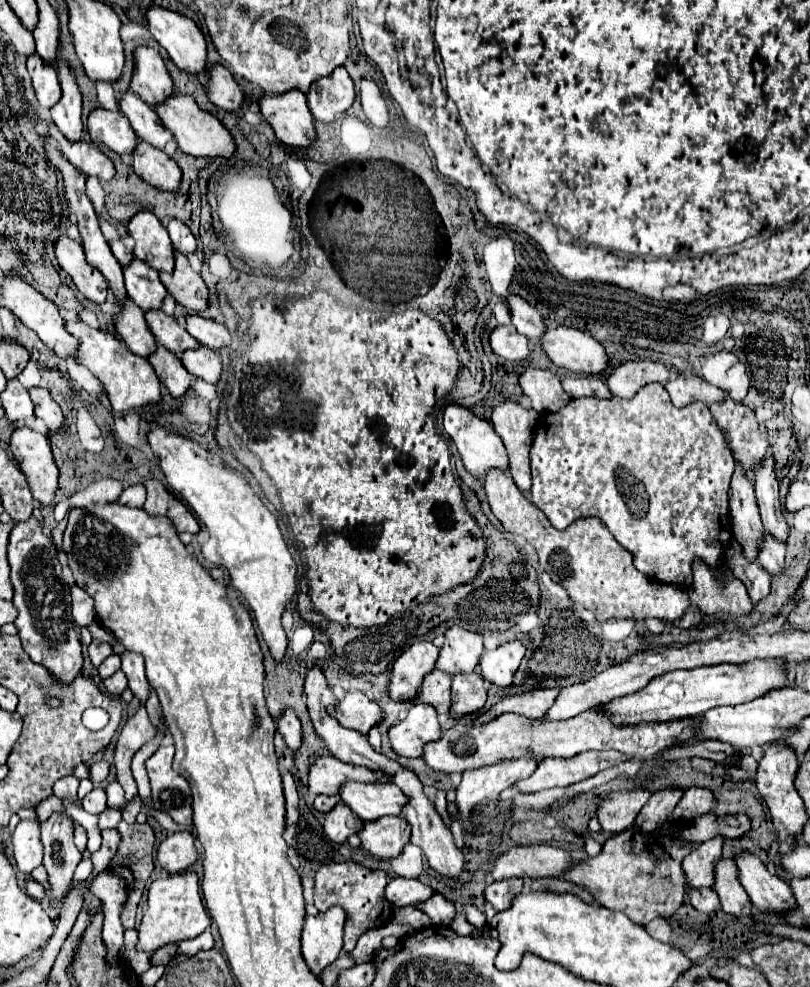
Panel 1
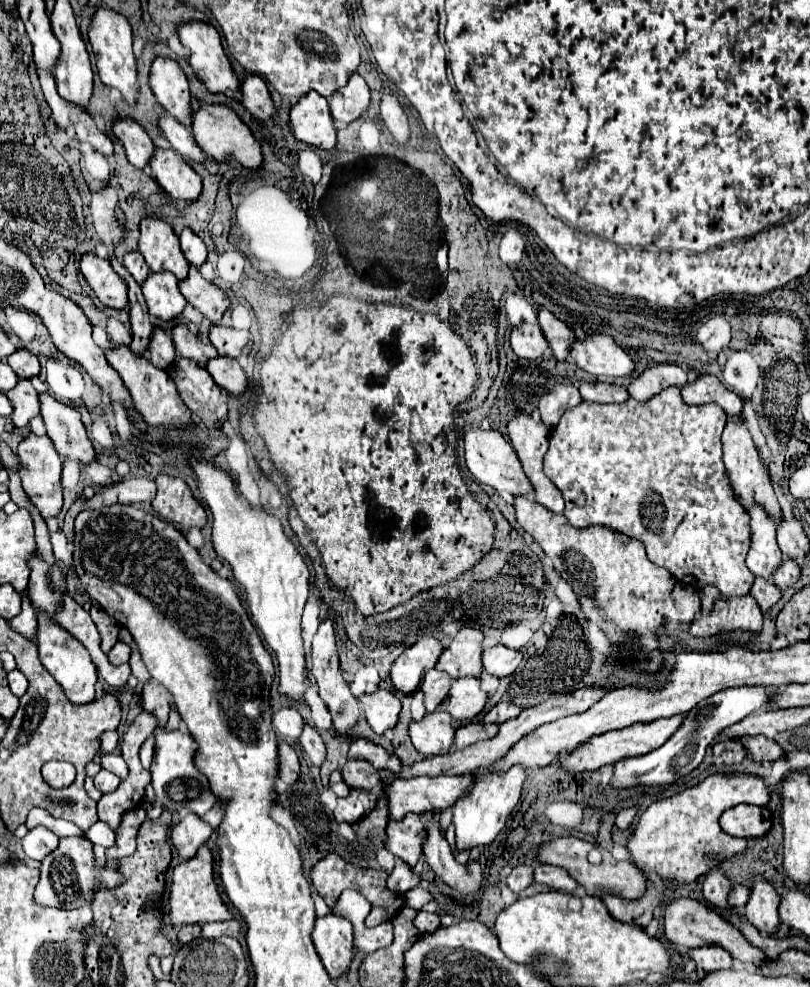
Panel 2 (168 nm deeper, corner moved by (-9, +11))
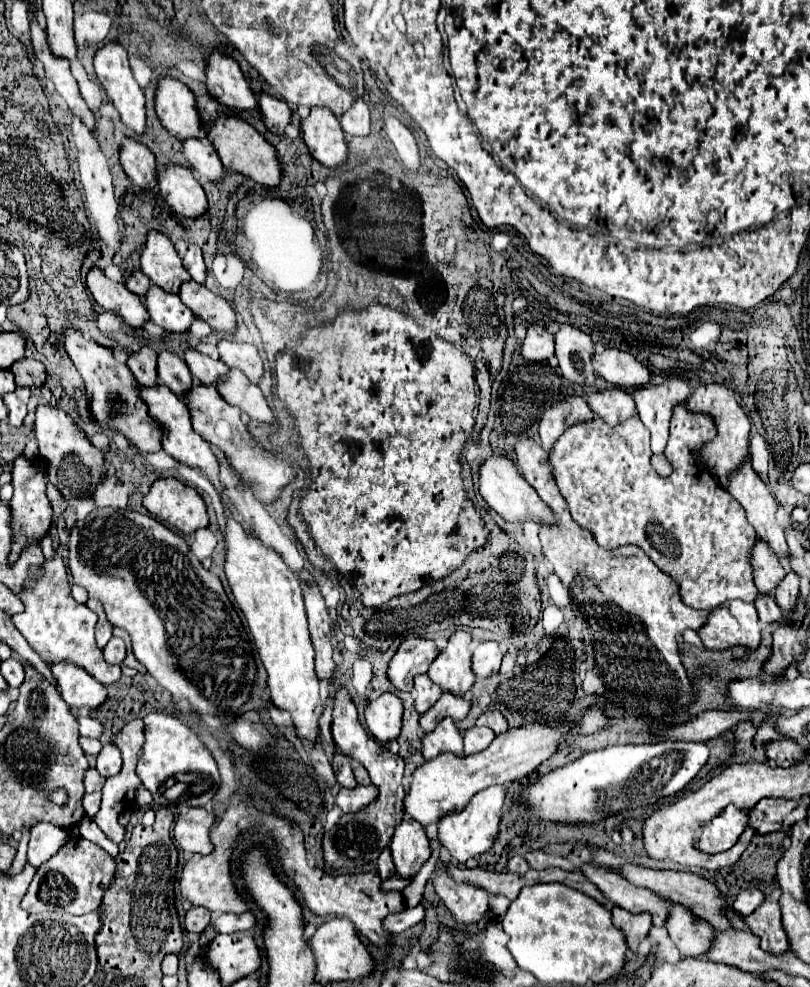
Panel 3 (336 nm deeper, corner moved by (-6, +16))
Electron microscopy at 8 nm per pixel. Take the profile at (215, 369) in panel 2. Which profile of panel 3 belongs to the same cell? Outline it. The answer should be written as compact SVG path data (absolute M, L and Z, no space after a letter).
M229 370L229 378L221 382L217 390L225 402L241 408L241 412L245 412L249 418L265 424L273 422L273 412L267 406L259 386L251 384L239 370Z

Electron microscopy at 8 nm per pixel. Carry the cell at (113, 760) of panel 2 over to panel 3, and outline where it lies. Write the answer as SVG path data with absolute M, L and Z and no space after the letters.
M79 736L79 744L83 748L85 754L93 754L97 756L101 752L101 742L97 738L85 738L85 736Z

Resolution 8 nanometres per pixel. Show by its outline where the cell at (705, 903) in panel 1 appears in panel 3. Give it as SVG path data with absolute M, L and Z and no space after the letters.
M749 888L749 890L743 890L743 892L735 898L733 908L735 908L737 912L741 912L743 916L749 916L749 914L755 912L755 908L757 908L763 900L765 900L765 894L763 894L761 890Z

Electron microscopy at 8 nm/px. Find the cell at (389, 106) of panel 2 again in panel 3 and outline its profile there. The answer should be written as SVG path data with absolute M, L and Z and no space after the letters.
M395 116L385 118L385 132L387 132L389 140L393 142L403 166L413 174L419 172L421 160L419 160L419 150L417 150L417 142L415 142L413 132L405 124L401 124Z

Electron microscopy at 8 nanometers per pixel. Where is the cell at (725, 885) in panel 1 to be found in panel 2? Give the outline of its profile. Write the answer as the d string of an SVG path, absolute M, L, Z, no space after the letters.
M754 875L750 879L750 897L744 907L744 915L760 933L772 935L780 925L778 901L780 897L776 889L772 889L762 875Z

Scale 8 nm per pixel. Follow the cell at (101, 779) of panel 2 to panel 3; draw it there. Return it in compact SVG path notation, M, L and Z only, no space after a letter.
M105 744L97 754L97 770L101 776L115 776L121 770L121 752L113 744Z

